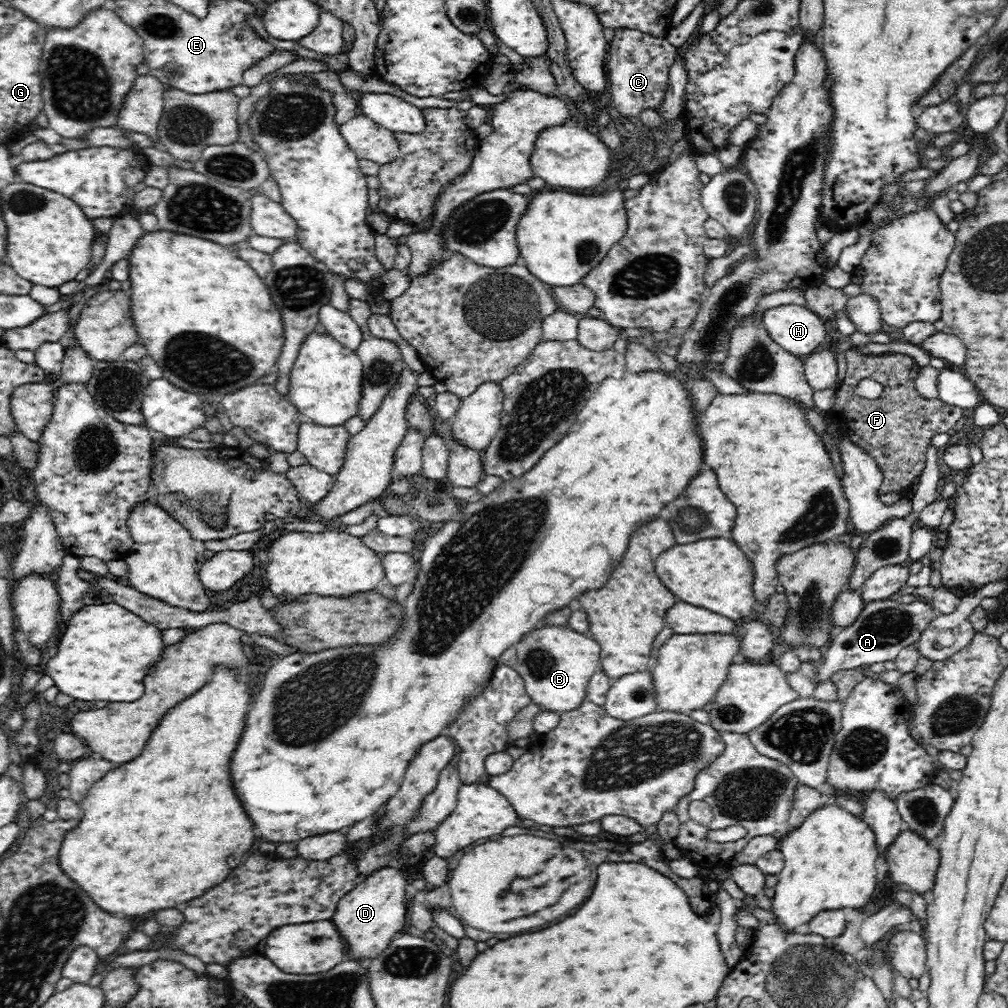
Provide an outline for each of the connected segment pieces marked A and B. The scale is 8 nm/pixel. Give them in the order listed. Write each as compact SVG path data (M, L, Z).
M890 599L868 602L850 626L844 626L825 650L823 662L817 666L816 686L830 681L840 670L860 670L865 673L888 661L895 661L903 648L916 644L926 627L938 615L929 602L915 601L911 605Z
M540 625L513 648L518 654L514 668L523 678L531 702L543 711L563 713L578 708L585 701L588 682L600 670L601 646L587 634L580 634L568 626Z

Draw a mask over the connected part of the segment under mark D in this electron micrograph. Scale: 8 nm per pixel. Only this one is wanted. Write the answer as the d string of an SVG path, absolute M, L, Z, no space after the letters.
M384 866L376 872L367 875L337 904L333 921L349 946L349 956L366 958L370 960L380 954L394 938L396 932L404 928L407 918L408 898L406 898L406 885L410 882L408 868L394 868Z

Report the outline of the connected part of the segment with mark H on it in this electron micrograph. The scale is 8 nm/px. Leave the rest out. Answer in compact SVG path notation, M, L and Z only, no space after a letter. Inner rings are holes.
M778 306L766 310L762 317L772 341L798 358L811 355L826 340L824 322L807 307Z

